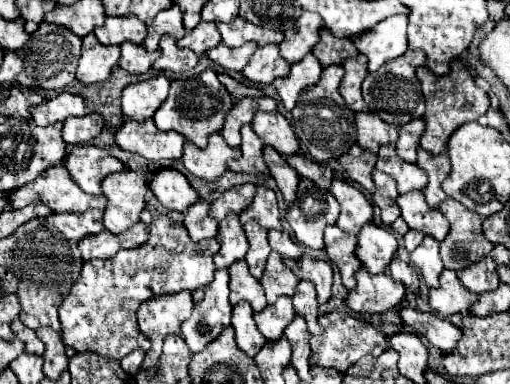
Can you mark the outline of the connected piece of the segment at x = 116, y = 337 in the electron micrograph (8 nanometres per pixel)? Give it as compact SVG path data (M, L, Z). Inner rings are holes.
M155 217L149 225L149 239L137 247L137 249L123 249L111 259L91 259L85 261L81 277L75 281L71 293L59 307L59 319L63 325L63 341L65 345L75 347L75 351L93 351L99 355L123 359L133 349L151 349L149 339L139 331L135 311L139 305L159 293L177 293L177 291L195 291L199 287L205 287L213 281L215 265L213 255L219 251L217 239L205 239L201 243L193 243L187 235L187 229L183 225L177 225L169 221L167 217Z

